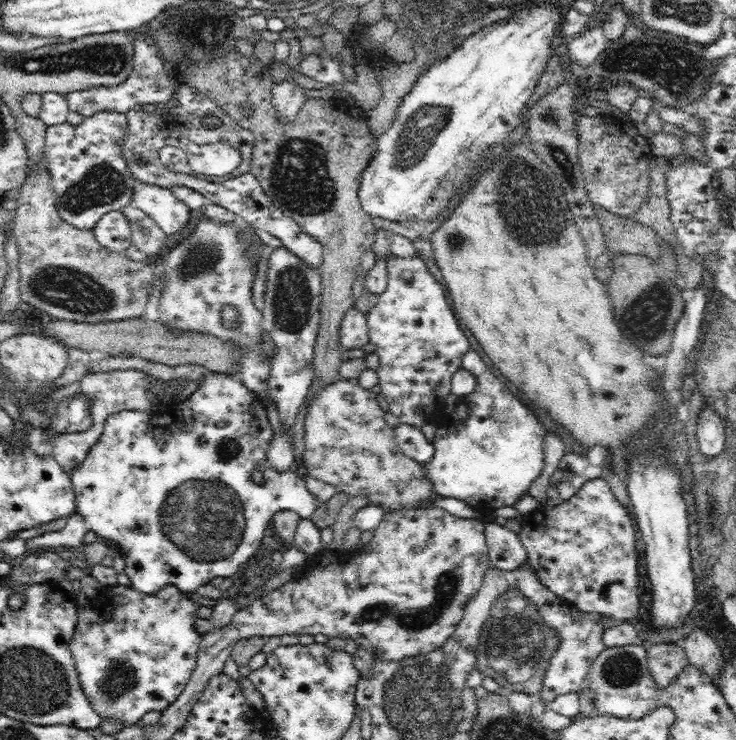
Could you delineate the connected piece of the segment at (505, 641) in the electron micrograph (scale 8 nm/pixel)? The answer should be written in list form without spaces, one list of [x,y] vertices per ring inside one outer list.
[[[509,586],[508,590],[500,595],[494,601],[492,605],[492,610],[490,617],[486,620],[486,623],[480,628],[480,634],[478,634],[478,645],[476,646],[476,658],[478,670],[483,674],[483,676],[492,677],[501,687],[500,695],[503,695],[508,698],[508,702],[510,702],[510,694],[514,694],[514,692],[525,692],[526,694],[530,694],[534,698],[538,696],[541,692],[542,683],[549,667],[552,655],[556,654],[558,650],[558,645],[560,644],[560,635],[556,630],[550,627],[546,620],[540,615],[540,609],[538,609],[538,605],[534,604],[529,598],[526,598],[519,588],[512,588]]]

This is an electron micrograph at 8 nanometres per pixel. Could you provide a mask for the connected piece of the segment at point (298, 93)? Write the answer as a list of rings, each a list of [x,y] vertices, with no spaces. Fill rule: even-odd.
[[[291,79],[276,83],[271,93],[271,101],[276,107],[276,114],[281,122],[292,122],[307,99],[306,88]]]

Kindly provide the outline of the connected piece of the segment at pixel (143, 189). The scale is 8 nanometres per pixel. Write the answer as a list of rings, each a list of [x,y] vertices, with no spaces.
[[[137,181],[132,201],[160,226],[167,235],[176,234],[186,226],[190,208],[170,190]]]

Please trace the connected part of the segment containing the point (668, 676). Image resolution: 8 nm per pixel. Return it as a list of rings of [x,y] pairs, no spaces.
[[[655,642],[647,648],[647,665],[659,688],[668,686],[688,664],[680,642]]]

